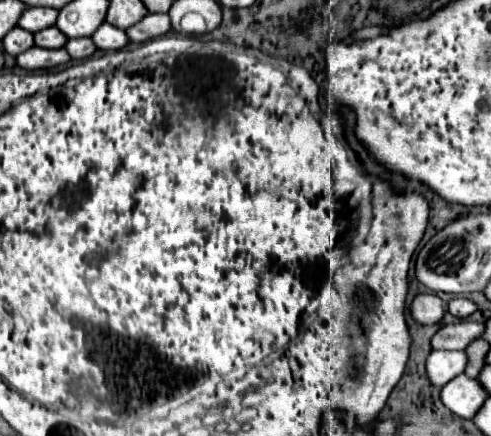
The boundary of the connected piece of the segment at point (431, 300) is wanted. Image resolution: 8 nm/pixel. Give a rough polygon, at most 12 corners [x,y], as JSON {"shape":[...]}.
{"shape":[[434,293],[416,295],[412,317],[422,325],[440,323],[446,303]]}

